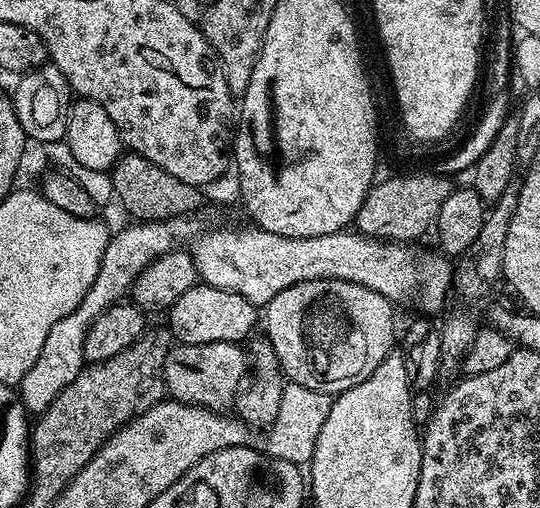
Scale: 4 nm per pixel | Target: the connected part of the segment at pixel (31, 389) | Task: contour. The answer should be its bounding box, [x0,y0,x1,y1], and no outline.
[17,215,201,415]

